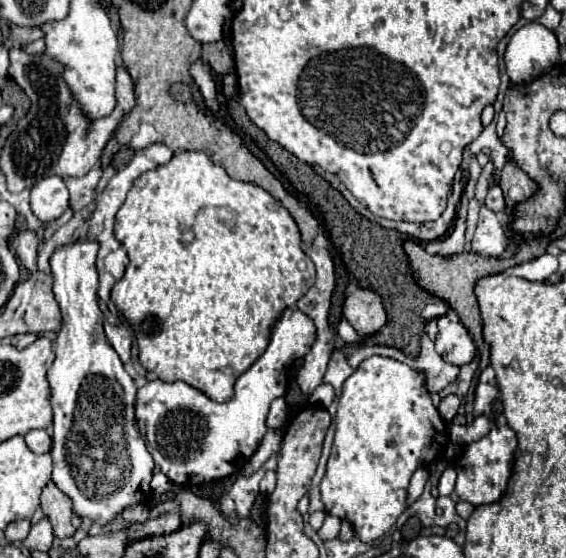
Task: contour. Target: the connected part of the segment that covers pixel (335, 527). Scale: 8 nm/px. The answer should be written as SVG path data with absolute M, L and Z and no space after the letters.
M329 514L317 534L319 534L321 540L333 540L333 538L337 538L339 528L341 528L341 520L339 520L337 516L331 516L331 514Z

